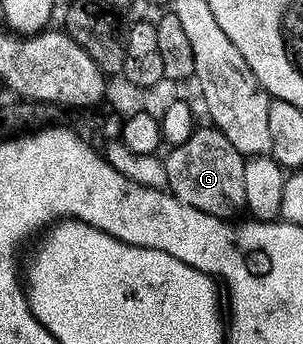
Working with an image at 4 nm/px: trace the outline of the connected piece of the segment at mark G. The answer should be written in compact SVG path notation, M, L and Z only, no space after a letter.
M198 127L186 141L168 149L169 157L163 164L167 174L167 188L187 206L203 210L222 218L233 218L237 211L245 208L243 170L246 157L241 155L218 128Z

